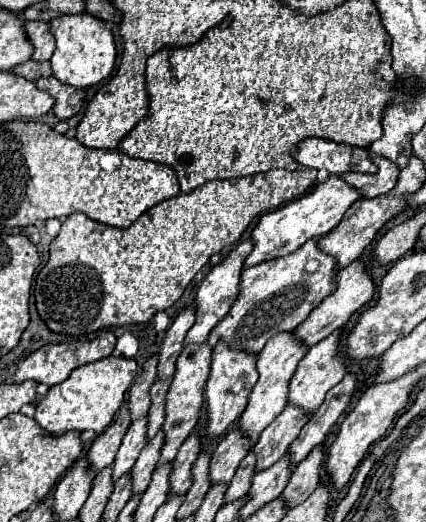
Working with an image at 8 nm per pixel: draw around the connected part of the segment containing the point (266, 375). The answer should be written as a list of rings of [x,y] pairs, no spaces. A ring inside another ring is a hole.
[[[280,332],[278,336],[272,336],[268,340],[268,344],[262,348],[262,352],[258,354],[258,382],[250,394],[248,406],[244,410],[244,414],[240,416],[238,424],[240,428],[256,442],[256,438],[260,436],[260,432],[284,410],[284,406],[288,404],[288,384],[292,374],[298,368],[298,362],[304,358],[304,354],[308,352],[308,346],[304,340],[298,340],[294,336],[294,332]]]

